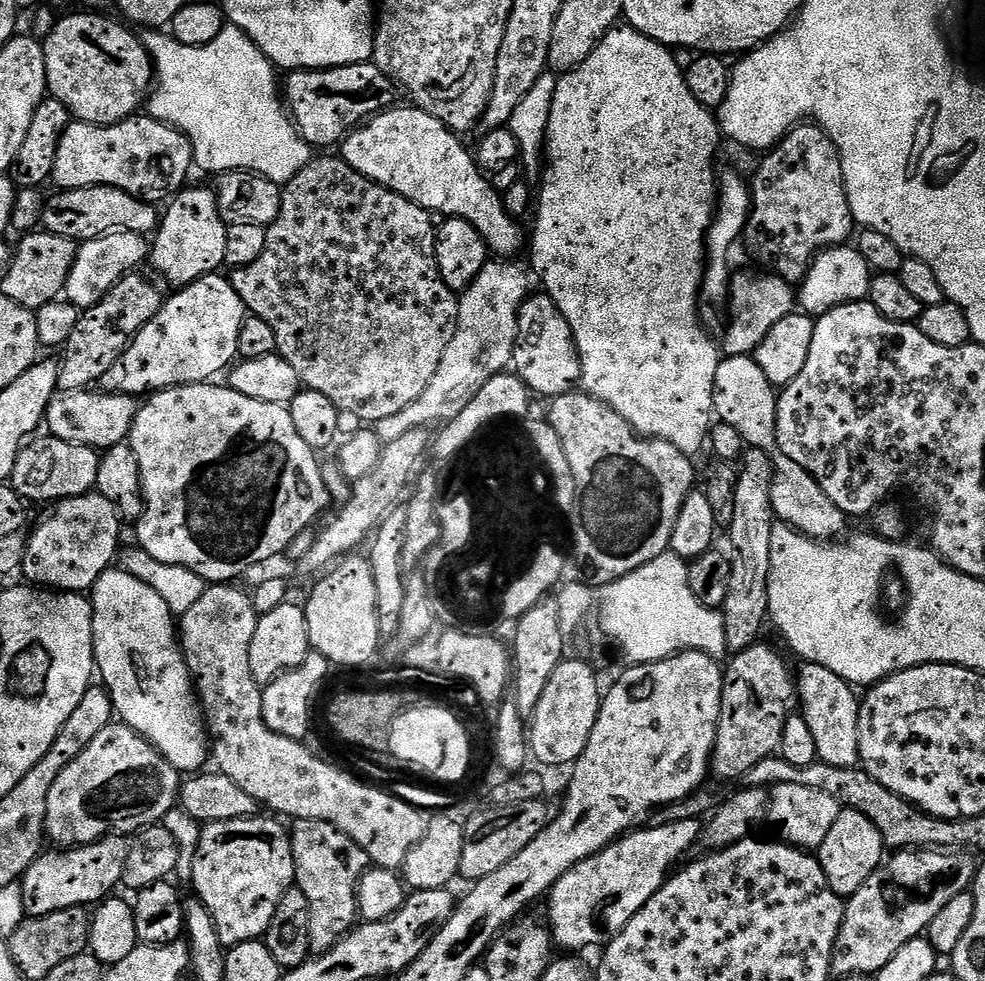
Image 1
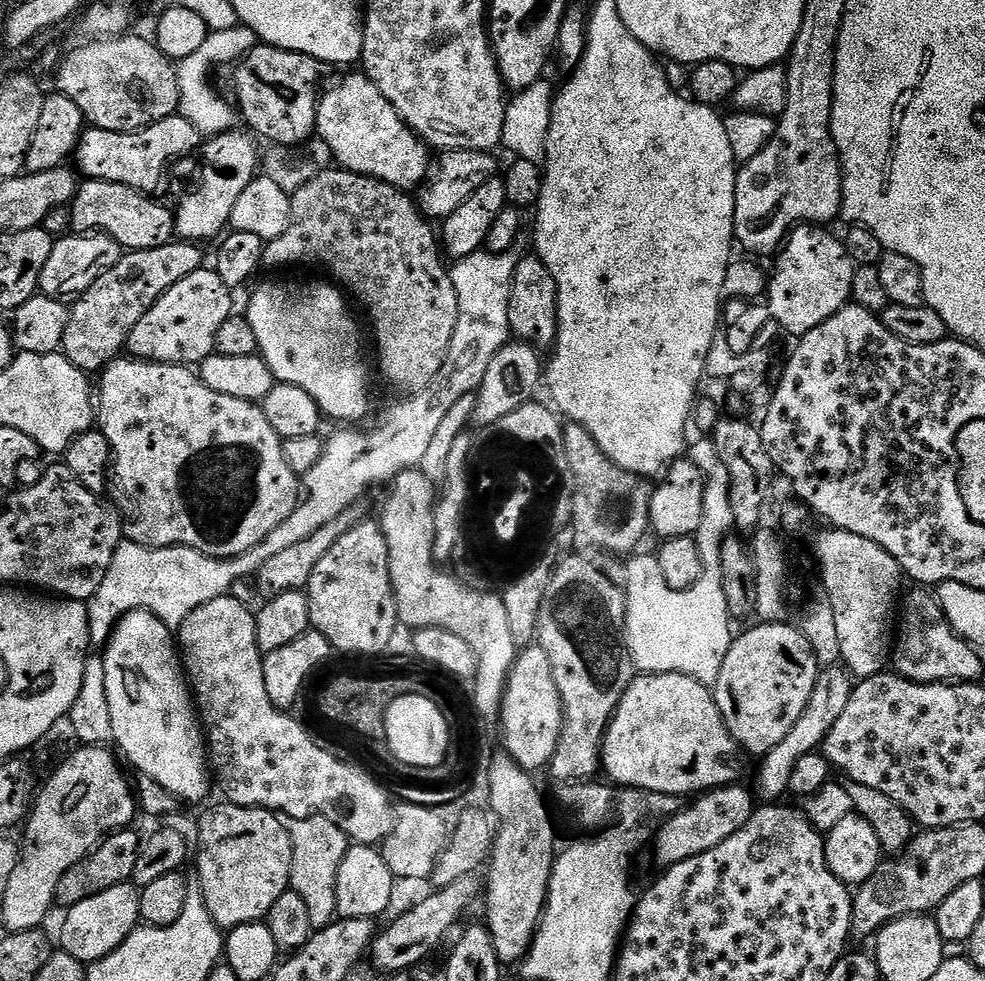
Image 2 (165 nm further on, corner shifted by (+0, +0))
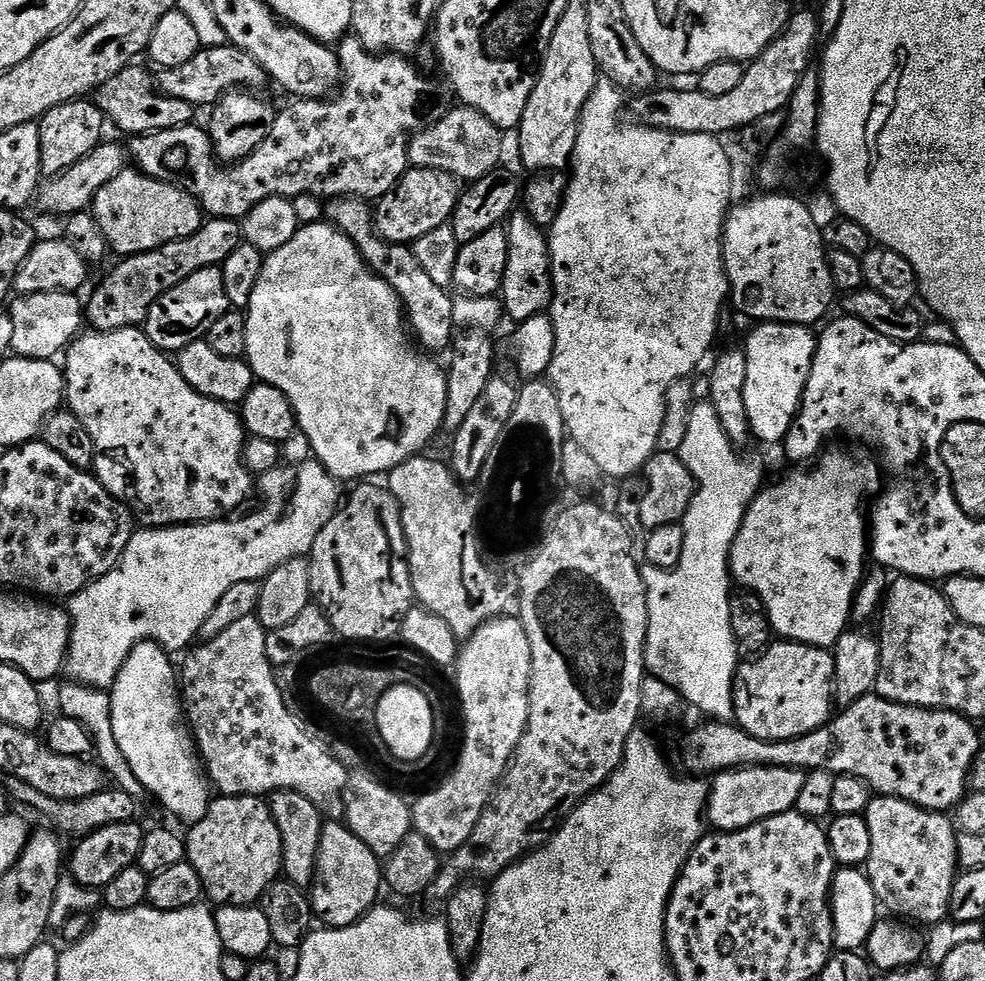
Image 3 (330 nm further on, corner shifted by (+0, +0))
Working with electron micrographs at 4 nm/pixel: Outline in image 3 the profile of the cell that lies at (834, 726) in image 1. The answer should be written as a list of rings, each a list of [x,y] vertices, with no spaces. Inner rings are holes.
[[[873,795],[866,813],[870,826],[870,858],[866,865],[868,881],[874,886],[879,907],[885,913],[913,925],[940,924],[949,919],[950,890],[958,875],[956,859],[957,829],[945,813],[931,812],[917,804],[893,796]]]

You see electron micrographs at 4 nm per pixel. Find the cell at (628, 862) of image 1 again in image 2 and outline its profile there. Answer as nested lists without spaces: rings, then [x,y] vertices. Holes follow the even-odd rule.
[[[740,787],[714,788],[697,795],[677,816],[670,816],[659,825],[660,833],[656,836],[656,860],[661,864],[661,869],[667,870],[686,858],[706,854],[706,850],[714,850],[714,846],[726,842],[730,834],[738,834],[738,830],[742,830],[742,826],[750,822],[758,804],[757,801],[752,801],[751,791],[748,793]]]

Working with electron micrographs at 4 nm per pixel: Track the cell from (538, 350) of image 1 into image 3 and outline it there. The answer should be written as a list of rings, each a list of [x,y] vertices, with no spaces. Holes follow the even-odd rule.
[[[524,210],[513,211],[506,221],[510,254],[506,254],[506,278],[498,293],[502,312],[512,322],[545,315],[552,307],[552,259],[545,229],[535,224]]]

